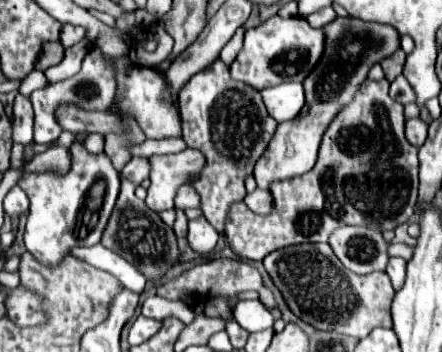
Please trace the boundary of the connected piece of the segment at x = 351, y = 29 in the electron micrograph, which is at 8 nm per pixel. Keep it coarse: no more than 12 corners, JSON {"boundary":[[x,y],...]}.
{"boundary":[[324,26],[300,116],[278,124],[254,166],[258,188],[302,176],[370,66],[400,48],[394,28]]}

